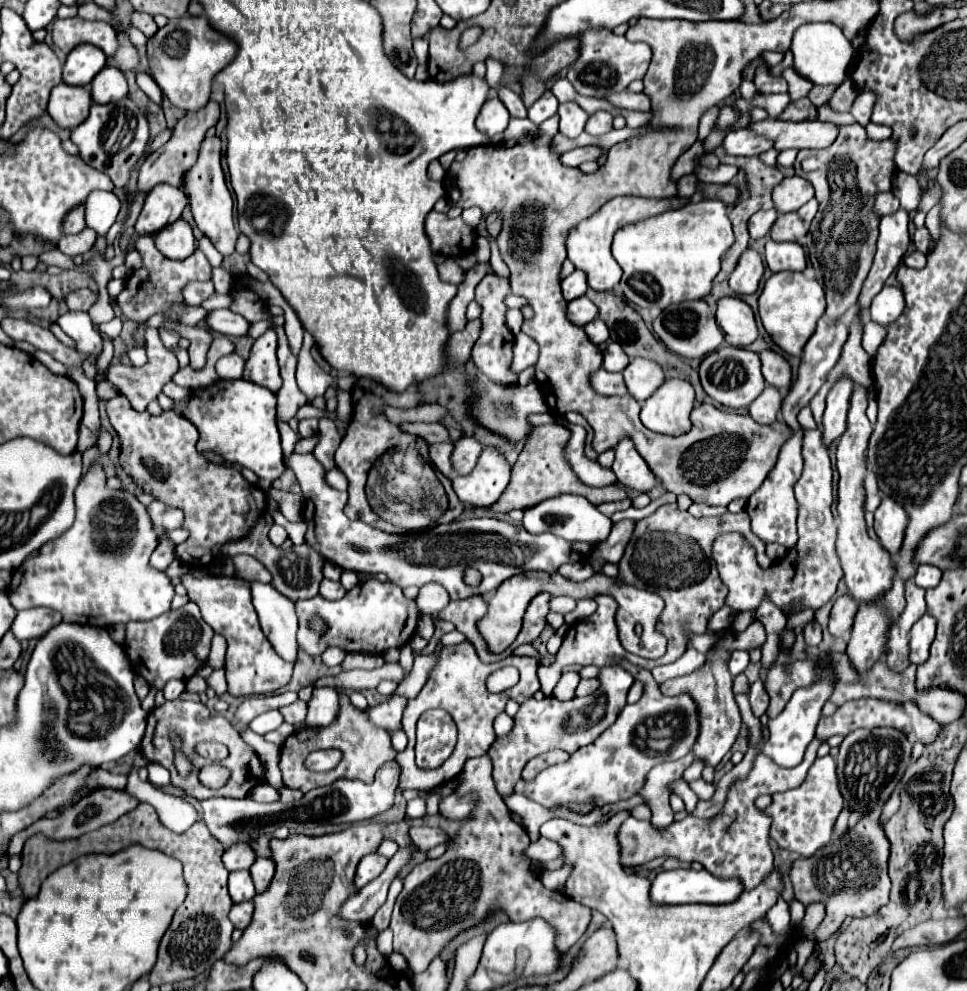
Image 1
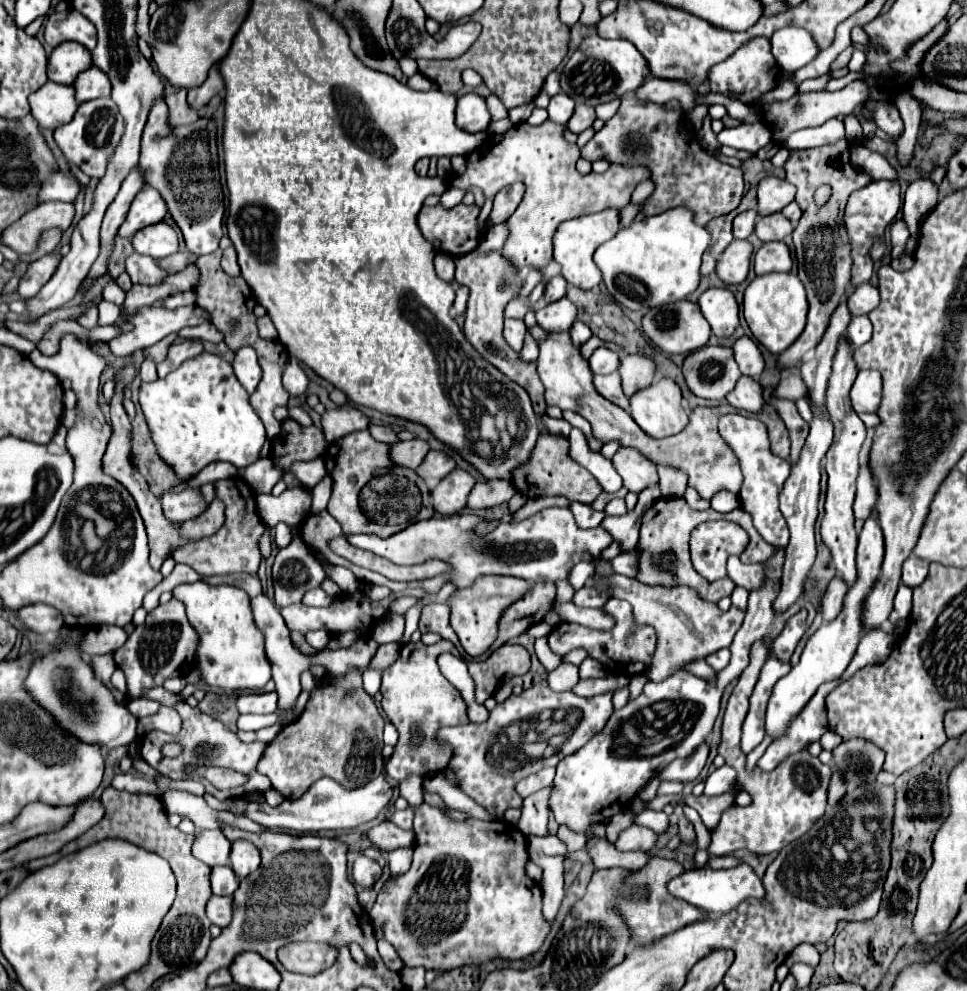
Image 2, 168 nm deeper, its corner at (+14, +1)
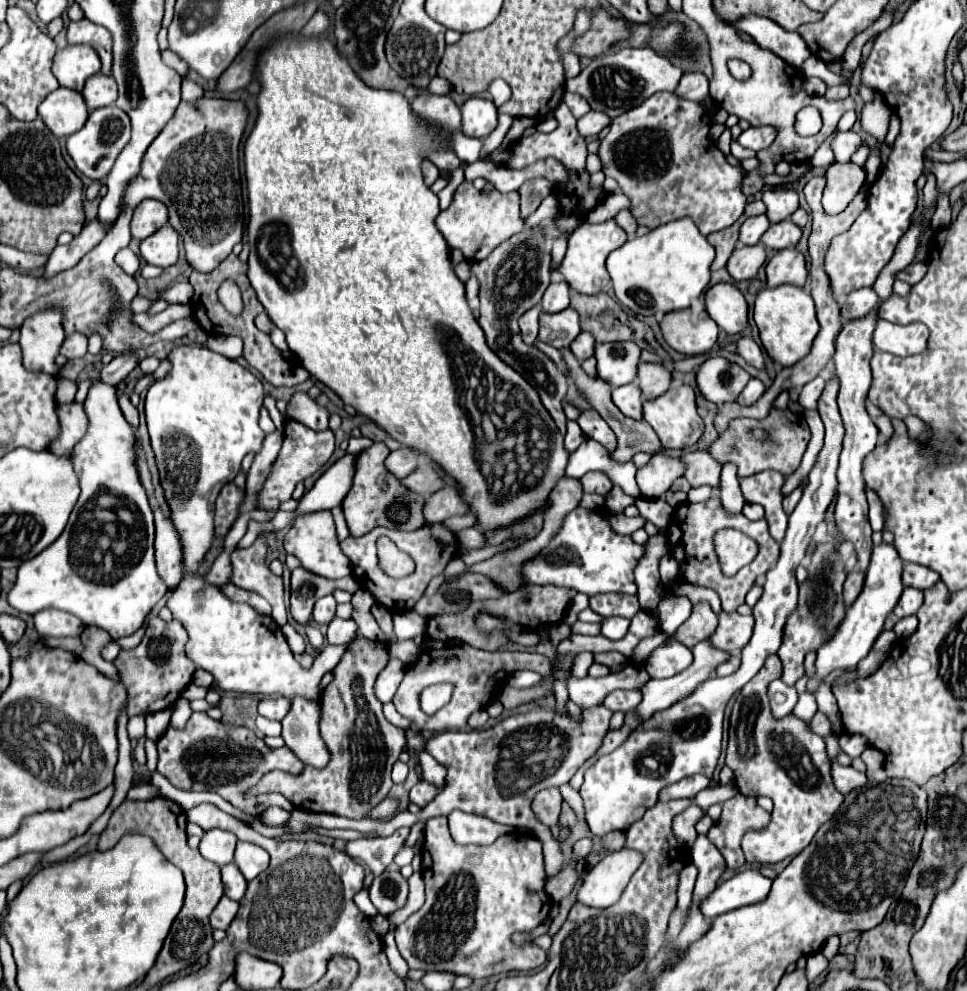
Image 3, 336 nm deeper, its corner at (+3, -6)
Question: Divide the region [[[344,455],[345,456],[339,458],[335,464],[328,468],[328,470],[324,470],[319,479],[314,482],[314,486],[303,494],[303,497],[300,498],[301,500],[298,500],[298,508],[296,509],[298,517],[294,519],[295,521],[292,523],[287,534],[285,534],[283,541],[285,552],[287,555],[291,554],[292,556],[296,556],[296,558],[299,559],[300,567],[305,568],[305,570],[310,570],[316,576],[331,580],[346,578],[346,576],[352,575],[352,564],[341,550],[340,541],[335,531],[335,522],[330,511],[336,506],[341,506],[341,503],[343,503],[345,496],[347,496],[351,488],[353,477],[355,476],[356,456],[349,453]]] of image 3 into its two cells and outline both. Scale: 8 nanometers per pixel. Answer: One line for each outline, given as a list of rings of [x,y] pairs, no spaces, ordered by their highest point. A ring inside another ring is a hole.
[[[344,454],[314,482],[314,486],[298,500],[298,515],[314,513],[317,510],[330,511],[341,506],[347,496],[356,472],[356,456]]]
[[[317,510],[314,513],[298,515],[284,537],[285,552],[299,559],[300,567],[310,570],[316,576],[337,580],[352,575],[352,564],[343,554],[337,538],[336,526],[331,511]]]

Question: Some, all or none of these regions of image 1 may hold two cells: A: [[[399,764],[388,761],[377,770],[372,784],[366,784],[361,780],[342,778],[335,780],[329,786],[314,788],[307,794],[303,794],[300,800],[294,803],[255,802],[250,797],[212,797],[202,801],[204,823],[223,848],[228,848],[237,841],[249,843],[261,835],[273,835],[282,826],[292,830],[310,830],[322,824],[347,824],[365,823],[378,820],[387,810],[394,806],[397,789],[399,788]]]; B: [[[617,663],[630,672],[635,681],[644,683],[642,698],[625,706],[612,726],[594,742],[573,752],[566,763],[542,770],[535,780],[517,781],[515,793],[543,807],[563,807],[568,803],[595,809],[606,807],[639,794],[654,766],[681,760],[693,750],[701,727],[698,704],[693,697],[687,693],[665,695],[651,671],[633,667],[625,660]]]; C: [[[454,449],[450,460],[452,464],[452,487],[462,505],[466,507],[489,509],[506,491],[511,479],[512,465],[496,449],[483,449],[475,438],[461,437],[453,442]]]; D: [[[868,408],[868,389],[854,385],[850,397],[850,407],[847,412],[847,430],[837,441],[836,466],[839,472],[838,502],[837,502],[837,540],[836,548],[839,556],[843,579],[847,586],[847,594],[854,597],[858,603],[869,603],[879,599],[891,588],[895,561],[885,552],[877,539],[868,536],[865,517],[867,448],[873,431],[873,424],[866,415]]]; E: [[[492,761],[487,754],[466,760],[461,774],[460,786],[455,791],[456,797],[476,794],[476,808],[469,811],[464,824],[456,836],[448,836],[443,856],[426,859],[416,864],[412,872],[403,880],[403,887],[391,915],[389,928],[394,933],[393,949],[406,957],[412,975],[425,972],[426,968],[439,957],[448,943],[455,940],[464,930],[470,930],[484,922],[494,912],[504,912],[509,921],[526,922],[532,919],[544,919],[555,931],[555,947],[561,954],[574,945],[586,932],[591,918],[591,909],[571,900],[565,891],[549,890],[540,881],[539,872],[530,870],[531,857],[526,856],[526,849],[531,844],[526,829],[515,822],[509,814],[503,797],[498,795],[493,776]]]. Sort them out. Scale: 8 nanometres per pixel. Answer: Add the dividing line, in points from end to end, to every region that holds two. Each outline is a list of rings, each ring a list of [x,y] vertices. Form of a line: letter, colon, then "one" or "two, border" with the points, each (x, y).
A: one
B: one
C: two, border (483, 449), (473, 468), (468, 473), (452, 477)
D: one
E: one

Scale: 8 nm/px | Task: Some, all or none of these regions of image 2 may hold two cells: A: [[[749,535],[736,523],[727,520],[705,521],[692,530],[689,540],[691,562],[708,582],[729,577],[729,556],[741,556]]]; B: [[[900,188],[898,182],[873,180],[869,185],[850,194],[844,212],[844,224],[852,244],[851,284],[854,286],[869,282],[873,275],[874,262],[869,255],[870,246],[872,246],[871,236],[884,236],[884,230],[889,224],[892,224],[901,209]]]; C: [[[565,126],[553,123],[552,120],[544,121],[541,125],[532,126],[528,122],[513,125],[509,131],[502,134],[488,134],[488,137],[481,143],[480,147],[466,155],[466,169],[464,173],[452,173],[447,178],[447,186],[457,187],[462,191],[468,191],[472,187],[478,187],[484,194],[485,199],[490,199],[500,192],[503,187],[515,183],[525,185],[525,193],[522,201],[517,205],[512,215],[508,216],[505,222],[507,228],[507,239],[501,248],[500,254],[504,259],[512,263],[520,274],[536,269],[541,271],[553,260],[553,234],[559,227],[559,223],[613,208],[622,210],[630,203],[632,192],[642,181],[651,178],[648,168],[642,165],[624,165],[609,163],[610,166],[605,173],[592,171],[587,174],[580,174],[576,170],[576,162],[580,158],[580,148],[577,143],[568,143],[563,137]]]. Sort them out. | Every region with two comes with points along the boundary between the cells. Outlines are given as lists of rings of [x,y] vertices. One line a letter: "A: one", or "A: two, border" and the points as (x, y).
A: one
B: one
C: one

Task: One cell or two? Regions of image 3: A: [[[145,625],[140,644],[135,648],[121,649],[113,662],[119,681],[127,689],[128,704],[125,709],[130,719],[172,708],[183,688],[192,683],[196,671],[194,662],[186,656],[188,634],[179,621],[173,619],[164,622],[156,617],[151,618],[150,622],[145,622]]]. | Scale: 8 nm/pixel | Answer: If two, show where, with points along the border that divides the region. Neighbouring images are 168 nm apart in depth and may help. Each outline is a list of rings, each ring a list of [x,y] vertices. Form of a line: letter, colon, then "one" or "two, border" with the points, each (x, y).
A: one

